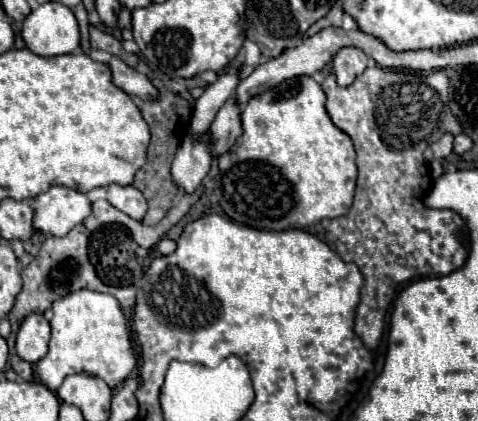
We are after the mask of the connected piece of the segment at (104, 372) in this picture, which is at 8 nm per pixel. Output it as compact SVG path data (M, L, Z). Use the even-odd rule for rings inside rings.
M93 290L71 292L53 302L50 326L49 352L35 364L35 372L53 392L61 386L67 374L79 374L83 370L99 376L111 388L115 388L131 374L137 364L131 348L127 320L115 296Z

